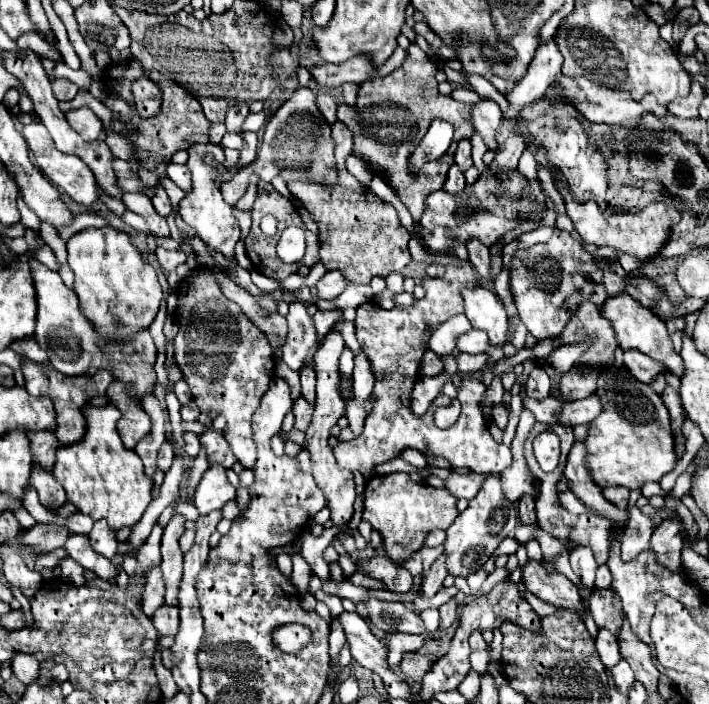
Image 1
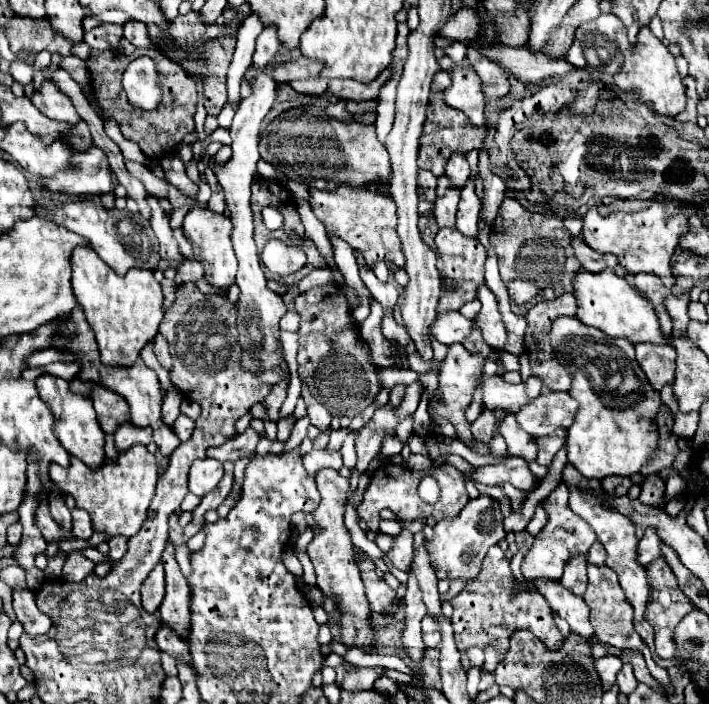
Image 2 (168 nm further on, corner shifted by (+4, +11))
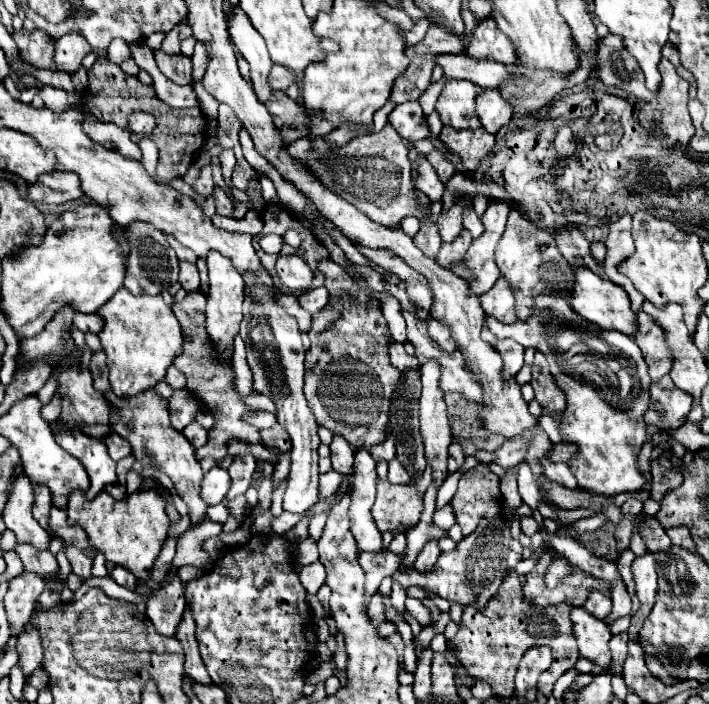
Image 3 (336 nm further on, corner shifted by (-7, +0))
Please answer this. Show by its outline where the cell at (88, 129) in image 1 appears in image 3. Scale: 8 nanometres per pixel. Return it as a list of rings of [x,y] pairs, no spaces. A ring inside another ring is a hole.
[[[43,86],[38,95],[42,97],[44,106],[52,111],[66,111],[68,105],[66,105],[66,99],[68,99],[68,93],[62,91],[62,89],[56,89],[53,86]]]

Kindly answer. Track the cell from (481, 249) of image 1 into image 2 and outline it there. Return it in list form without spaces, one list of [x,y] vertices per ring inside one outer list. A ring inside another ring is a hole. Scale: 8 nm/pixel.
[[[469,178],[461,190],[461,202],[457,210],[457,230],[467,238],[477,238],[477,218],[479,216],[479,200],[475,196],[473,180]]]

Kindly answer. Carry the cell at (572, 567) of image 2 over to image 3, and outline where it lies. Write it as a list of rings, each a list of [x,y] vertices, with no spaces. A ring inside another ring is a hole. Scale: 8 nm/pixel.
[[[590,591],[590,597],[588,597],[584,609],[590,615],[594,615],[596,619],[606,619],[612,611],[612,601],[606,595],[602,595],[600,591]]]

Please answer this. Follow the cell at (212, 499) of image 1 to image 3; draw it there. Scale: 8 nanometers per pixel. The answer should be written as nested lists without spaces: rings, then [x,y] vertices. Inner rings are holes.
[[[212,467],[204,479],[202,479],[202,487],[200,487],[200,497],[208,503],[208,505],[216,505],[220,501],[226,499],[226,493],[230,489],[230,475],[226,469],[222,467]]]

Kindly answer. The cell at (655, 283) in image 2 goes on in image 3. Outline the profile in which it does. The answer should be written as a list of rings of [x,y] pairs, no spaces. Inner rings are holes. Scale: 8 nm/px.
[[[642,311],[638,313],[638,333],[634,341],[642,349],[652,383],[658,383],[670,371],[670,355],[664,343],[664,331],[660,331]]]

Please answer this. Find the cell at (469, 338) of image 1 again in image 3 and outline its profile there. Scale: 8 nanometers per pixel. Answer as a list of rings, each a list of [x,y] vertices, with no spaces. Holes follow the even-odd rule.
[[[428,319],[428,321],[426,321],[426,327],[428,327],[430,339],[432,339],[434,343],[438,343],[444,351],[456,351],[456,349],[458,349],[458,347],[452,343],[450,331],[448,331],[448,327],[444,327],[444,323],[440,323],[440,321],[436,321],[436,319]]]

